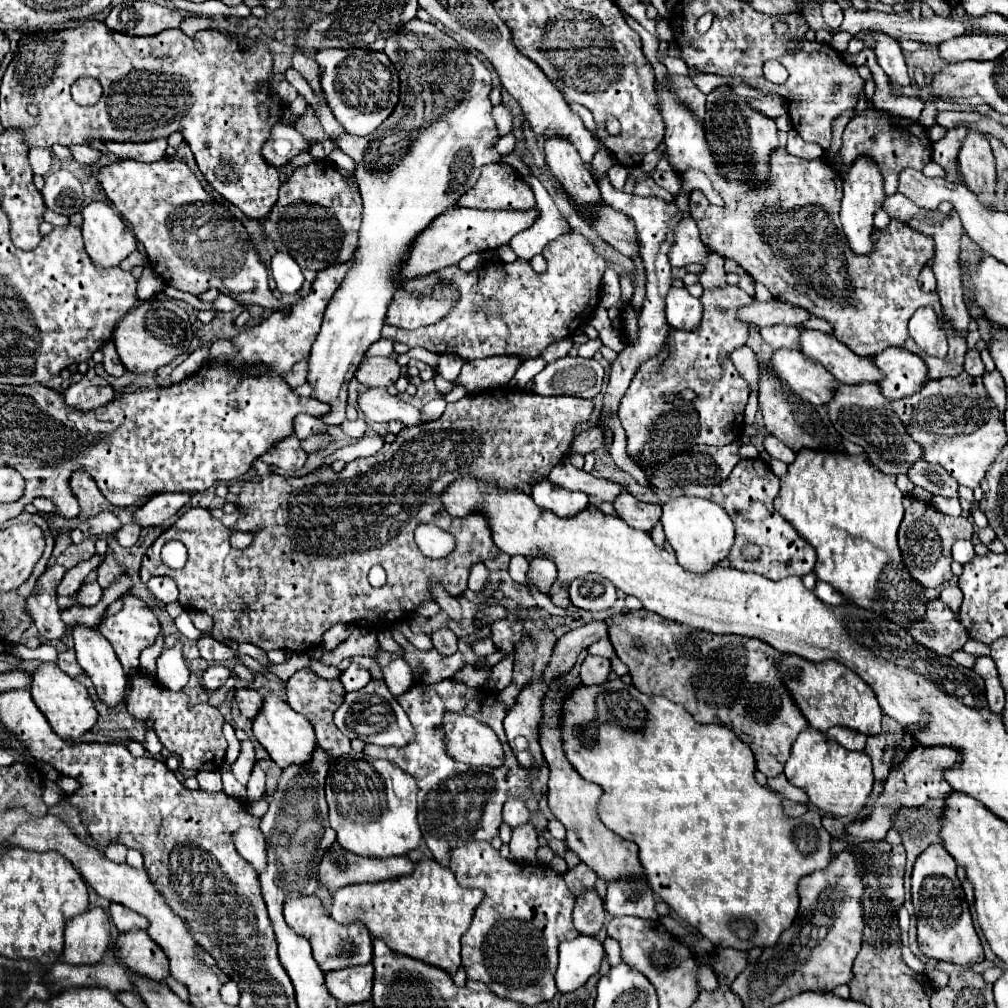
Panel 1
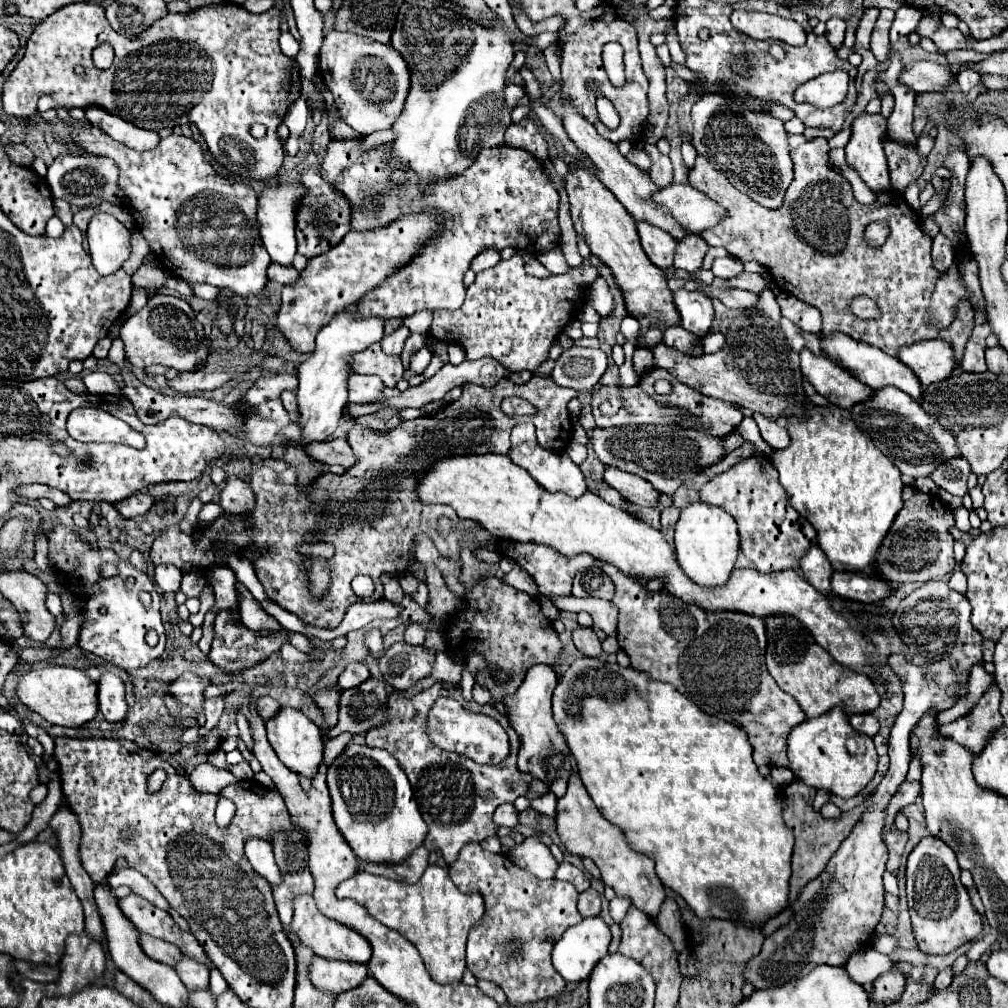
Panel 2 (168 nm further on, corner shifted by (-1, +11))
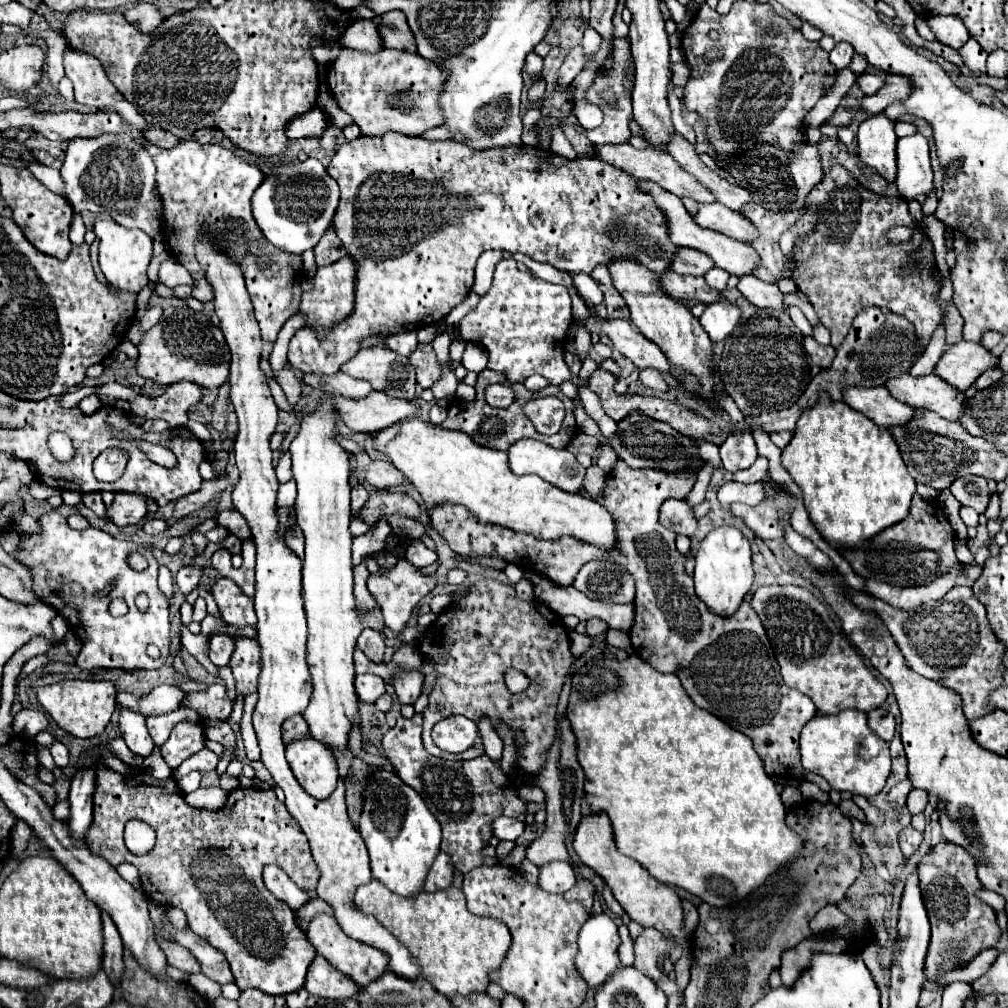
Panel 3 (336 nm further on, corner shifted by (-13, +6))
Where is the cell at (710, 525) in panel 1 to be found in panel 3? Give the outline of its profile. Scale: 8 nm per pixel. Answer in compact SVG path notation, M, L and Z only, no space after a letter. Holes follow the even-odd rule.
M734 526L714 528L696 548L696 570L694 584L696 596L706 604L706 608L722 618L732 616L738 606L748 596L754 582L752 558L750 558L750 542L746 536Z

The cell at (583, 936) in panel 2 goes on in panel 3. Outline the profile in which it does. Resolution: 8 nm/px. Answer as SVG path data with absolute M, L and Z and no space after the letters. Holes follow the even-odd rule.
M592 914L578 936L576 968L590 988L598 988L620 966L618 926L606 914Z

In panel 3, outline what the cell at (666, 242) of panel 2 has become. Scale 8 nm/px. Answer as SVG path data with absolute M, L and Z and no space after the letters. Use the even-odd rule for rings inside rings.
M680 248L678 254L672 260L672 270L680 274L692 274L692 276L704 276L710 268L714 268L714 260L698 250L692 248Z

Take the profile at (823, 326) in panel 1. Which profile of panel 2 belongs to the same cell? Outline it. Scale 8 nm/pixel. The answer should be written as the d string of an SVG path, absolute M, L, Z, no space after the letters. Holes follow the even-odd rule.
M780 293L776 297L776 301L782 309L782 315L788 317L790 321L794 321L798 327L802 327L804 331L810 331L810 333L820 331L820 311L816 307L796 299L790 293Z

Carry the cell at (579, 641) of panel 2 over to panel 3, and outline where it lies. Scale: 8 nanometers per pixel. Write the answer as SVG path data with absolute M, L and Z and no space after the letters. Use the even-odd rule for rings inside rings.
M590 618L588 622L586 622L586 630L588 630L588 636L600 636L600 634L604 634L606 630L608 630L608 624L604 622L604 620L598 620L598 618Z

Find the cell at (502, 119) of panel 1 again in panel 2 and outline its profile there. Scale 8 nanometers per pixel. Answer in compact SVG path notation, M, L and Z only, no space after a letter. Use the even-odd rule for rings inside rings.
M506 85L504 87L504 99L506 99L506 105L510 107L510 111L518 105L518 101L524 97L524 89L518 87L518 85Z

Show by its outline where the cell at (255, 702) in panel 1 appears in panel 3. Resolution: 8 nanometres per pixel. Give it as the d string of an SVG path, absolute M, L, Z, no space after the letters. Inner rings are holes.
M300 714L288 718L288 720L282 724L282 738L284 738L286 744L290 744L290 742L294 742L294 740L304 740L304 738L308 738L308 736L310 736L308 724L306 724L306 720L304 720Z

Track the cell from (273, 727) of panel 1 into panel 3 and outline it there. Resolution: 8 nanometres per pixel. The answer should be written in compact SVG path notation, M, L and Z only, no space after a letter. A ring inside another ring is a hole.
M296 740L286 746L288 764L298 784L316 800L326 800L338 784L338 766L332 750L322 742Z

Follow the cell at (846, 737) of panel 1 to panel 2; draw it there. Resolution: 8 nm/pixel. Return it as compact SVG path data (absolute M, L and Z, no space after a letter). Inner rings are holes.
M864 713L864 715L850 715L850 717L848 717L848 721L850 721L850 725L852 725L858 733L862 733L862 735L874 737L874 735L876 735L876 731L878 731L878 721L876 721L876 717L874 717L872 713Z

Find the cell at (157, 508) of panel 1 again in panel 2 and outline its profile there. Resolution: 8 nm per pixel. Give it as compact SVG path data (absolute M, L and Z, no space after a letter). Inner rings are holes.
M136 493L130 495L128 499L116 503L116 509L120 511L120 515L124 517L136 517L136 515L146 515L150 511L150 507L154 505L154 497L148 493Z

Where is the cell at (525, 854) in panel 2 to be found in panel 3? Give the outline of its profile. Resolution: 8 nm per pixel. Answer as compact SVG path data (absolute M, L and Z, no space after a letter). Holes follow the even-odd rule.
M550 862L540 868L540 888L550 894L564 894L574 884L576 876L568 862Z

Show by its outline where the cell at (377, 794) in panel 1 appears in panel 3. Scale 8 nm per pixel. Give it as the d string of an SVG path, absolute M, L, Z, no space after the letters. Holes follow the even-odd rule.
M374 770L364 798L360 816L360 836L370 854L370 868L376 880L400 896L420 894L432 862L440 850L440 824L426 804L410 790L396 772Z

